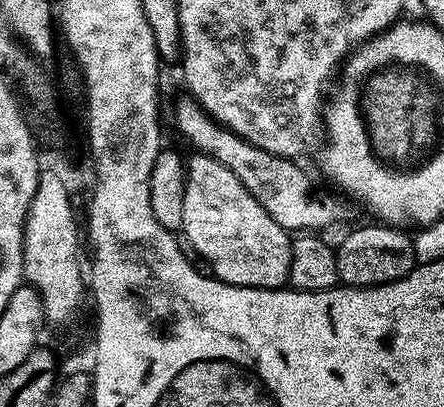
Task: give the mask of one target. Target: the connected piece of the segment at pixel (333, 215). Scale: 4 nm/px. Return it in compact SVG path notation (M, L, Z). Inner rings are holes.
M192 97L184 98L173 107L174 129L193 146L194 152L210 155L215 161L227 165L227 169L243 181L243 189L247 189L247 193L251 193L251 197L255 197L255 201L259 201L259 205L275 217L283 230L290 233L321 233L324 227L333 227L348 217L350 204L313 191L308 173L297 167L301 165L283 155L272 155L251 145L221 123L216 123Z

